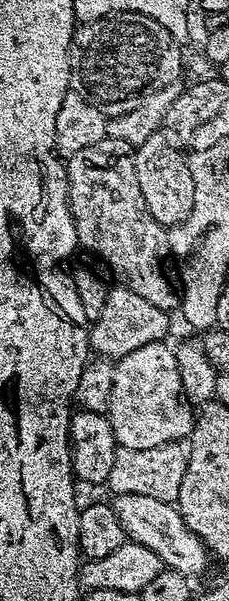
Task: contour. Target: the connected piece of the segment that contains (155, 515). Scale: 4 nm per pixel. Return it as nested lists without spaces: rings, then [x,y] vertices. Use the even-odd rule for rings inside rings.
[[[118,494],[111,502],[113,510],[119,516],[119,524],[123,524],[125,537],[135,544],[143,544],[143,548],[151,548],[155,556],[168,569],[179,572],[184,578],[196,579],[196,574],[201,574],[211,563],[211,555],[205,546],[183,524],[183,518],[179,516],[176,505],[172,502],[155,500],[155,496],[131,496],[130,494]]]

